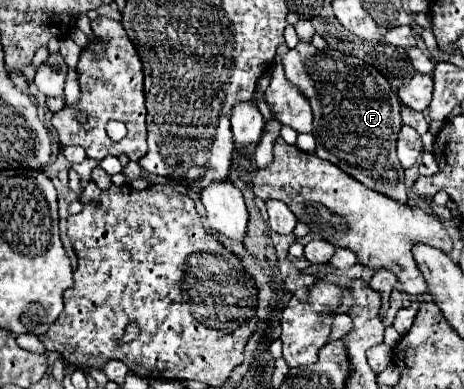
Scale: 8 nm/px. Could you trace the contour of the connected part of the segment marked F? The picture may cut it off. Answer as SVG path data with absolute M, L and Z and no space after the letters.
M299 42L295 48L291 48L283 56L283 68L285 68L285 78L297 86L303 96L309 100L311 110L313 110L313 136L317 140L317 150L315 154L323 160L333 162L341 170L345 170L349 176L365 184L367 188L385 194L387 198L393 198L395 202L407 204L407 190L403 182L403 168L397 160L395 154L395 142L397 134L401 130L401 102L397 98L397 92L389 86L387 78L373 68L371 64L363 62L357 56L343 54L339 50L317 50L311 42Z

